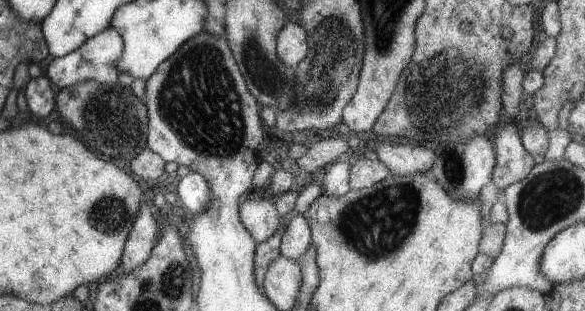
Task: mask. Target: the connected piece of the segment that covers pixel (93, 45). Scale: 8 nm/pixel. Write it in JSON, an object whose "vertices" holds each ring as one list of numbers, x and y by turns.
{"vertices":[[108,27,89,37,74,51,59,58,52,58,46,69,46,75,49,81,59,89,84,80,96,80,100,83,113,84,117,81,116,76,118,73,115,63,122,53,123,39,121,35,116,29]]}

